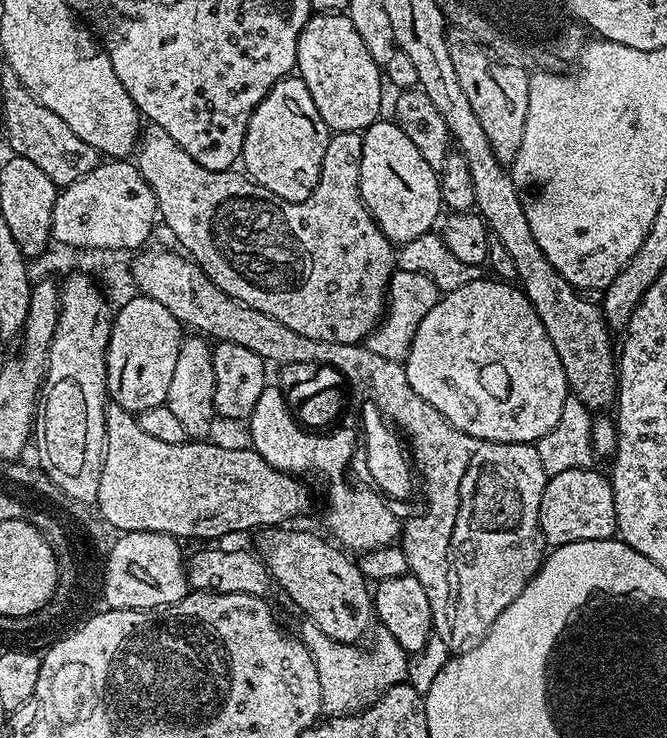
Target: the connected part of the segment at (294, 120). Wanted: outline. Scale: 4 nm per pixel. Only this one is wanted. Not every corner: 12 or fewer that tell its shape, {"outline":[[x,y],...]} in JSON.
{"outline":[[306,82],[258,102],[243,171],[291,204],[318,186],[329,135]]}

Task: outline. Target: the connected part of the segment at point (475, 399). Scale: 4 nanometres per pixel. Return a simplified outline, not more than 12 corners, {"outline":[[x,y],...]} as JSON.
{"outline":[[523,287],[441,295],[403,361],[458,430],[536,444],[570,394]]}

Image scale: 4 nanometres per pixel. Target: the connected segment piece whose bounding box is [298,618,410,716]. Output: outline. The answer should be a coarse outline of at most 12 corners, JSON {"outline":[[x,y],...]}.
{"outline":[[307,618],[321,709],[347,716],[408,678],[410,653],[377,631],[367,652]]}

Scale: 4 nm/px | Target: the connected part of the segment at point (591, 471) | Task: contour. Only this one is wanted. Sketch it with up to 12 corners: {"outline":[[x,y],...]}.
{"outline":[[595,467],[549,475],[545,545],[617,535],[612,481]]}

